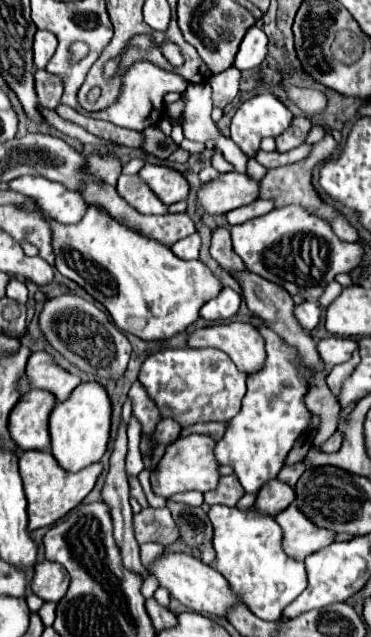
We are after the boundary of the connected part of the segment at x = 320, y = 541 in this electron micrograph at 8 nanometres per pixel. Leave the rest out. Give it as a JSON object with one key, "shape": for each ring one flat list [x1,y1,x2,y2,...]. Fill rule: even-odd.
{"shape":[[289,505,275,517,275,521,283,531,283,551,297,561,303,561,309,553,315,553,317,549,329,545,335,537,335,533,319,529,315,523,307,521,307,517,301,517,295,505]]}

